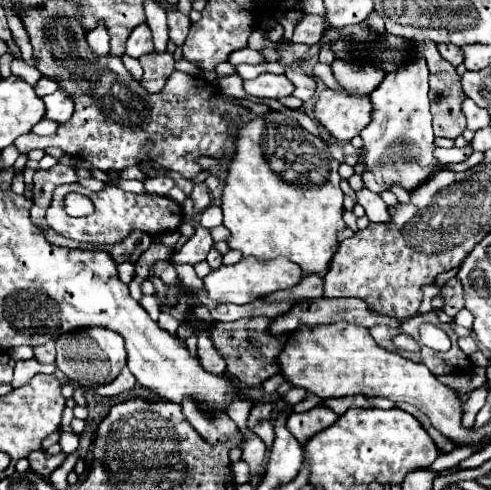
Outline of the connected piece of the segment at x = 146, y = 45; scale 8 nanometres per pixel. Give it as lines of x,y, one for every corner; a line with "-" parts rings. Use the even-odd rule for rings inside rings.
147,23
137,25
137,29
131,31
129,39
127,39
127,55
139,59
145,53
153,51
153,37
151,37
151,29

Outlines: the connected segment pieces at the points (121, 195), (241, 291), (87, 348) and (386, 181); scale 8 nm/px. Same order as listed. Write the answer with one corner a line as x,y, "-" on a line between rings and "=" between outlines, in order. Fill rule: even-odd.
107,181
105,189
95,193
79,183
69,183
69,185
59,185
53,193
53,201
47,207
47,225
51,229
55,229
59,235
75,239
79,243
91,243
91,245
113,245
117,241
123,241
125,237
129,237
129,233
133,231
143,231
151,237
175,231
181,223
183,223
183,211
181,205
169,197
161,197
161,195
135,195
135,193
127,193
123,191
117,181
-
69,191
77,191
83,193
87,197
91,197
95,211
87,217
69,217
63,209
63,197
=
253,257
241,259
235,265
221,265
219,269
213,269
205,279
203,279
203,289
207,291
207,297
217,303
251,303
257,301
259,297
277,291
277,289
291,289
301,281
301,267
293,265
293,261
285,257
277,257
271,261
259,261
=
87,327
73,333
65,333
57,339
57,367
83,387
97,387
111,383
119,371
127,365
123,337
105,327
=
417,43
415,59
411,63
407,63
405,67
401,67
399,71
389,73
383,79
383,83
369,95
369,99
373,103
371,123
361,131
361,139
363,139
363,149
365,149
363,161
367,163
367,171
363,173
363,183
373,193
381,193
381,191
389,189
393,183
399,183
407,191
415,189
425,179
429,179
429,175
433,173
433,167
437,165
437,161
431,155
433,129
431,129
431,113
429,113
429,99
427,99
427,91
429,91
427,79
429,79
429,71
427,71
427,65
423,59
423,43

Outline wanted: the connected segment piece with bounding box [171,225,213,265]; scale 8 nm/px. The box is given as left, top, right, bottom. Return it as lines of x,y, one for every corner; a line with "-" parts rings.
197,225
195,229
195,235
179,249
173,253
173,259
171,263
173,265
195,265
199,261
203,261
209,253
209,249
213,247
213,237
211,237
211,231
207,227
201,227

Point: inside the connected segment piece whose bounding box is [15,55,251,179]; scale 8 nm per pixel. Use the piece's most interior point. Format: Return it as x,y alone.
197,116

